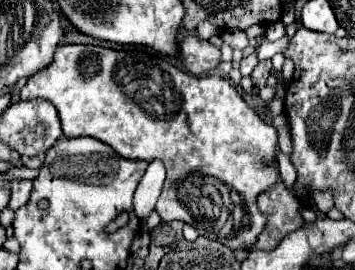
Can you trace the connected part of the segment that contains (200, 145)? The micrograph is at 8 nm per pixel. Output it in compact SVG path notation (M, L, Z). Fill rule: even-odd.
M60 45L48 69L40 71L40 75L32 75L20 89L20 101L30 99L50 101L60 115L64 135L70 139L94 137L128 159L162 159L166 165L166 181L156 203L156 211L162 221L180 219L194 225L202 237L216 239L232 251L250 247L250 243L256 241L256 235L264 229L266 219L256 207L256 195L278 181L274 157L278 135L272 125L260 119L246 105L246 101L222 75L196 77L144 49L126 51L94 45ZM240 197L242 215L232 215L232 209L236 211L240 205Z

